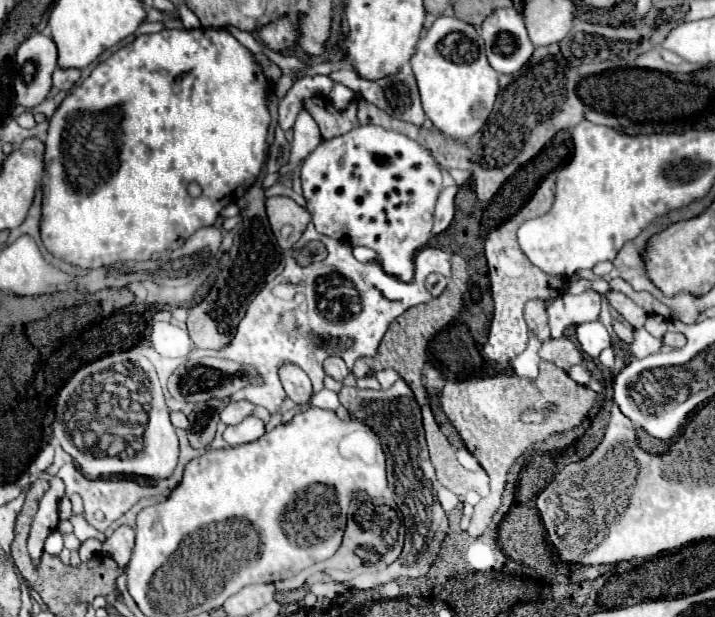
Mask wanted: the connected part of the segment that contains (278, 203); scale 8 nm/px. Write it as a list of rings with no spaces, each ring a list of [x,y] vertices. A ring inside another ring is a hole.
[[[285,196],[267,198],[267,216],[269,216],[269,222],[271,222],[271,230],[273,230],[277,242],[279,242],[279,246],[283,250],[289,250],[301,238],[303,230],[311,222],[309,210],[299,206],[291,198],[285,198]],[[283,226],[291,226],[293,228],[289,236],[281,234]]]

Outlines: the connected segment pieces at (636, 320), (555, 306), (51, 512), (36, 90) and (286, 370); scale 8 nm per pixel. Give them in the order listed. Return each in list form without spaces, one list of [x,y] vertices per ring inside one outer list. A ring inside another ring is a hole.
[[[613,304],[613,306],[619,306],[619,312],[623,312],[623,316],[625,316],[625,320],[637,330],[637,328],[641,328],[643,324],[645,324],[645,320],[647,320],[647,312],[643,310],[643,308],[639,308],[639,306],[635,306],[635,304],[627,304],[625,308],[621,306],[621,304]]]
[[[561,294],[547,308],[551,338],[563,338],[569,326],[579,326],[585,322],[599,320],[599,310],[591,310],[591,294]]]
[[[47,474],[47,480],[49,480],[51,488],[49,488],[49,492],[41,498],[39,510],[37,510],[35,518],[33,518],[31,532],[29,532],[29,554],[31,554],[33,560],[39,560],[39,558],[41,558],[45,538],[57,528],[57,524],[59,524],[57,500],[65,496],[65,484],[63,484],[61,478]]]
[[[33,34],[17,48],[15,102],[27,110],[41,104],[51,90],[51,74],[57,68],[57,50],[47,34]]]
[[[287,364],[279,370],[279,376],[281,376],[281,382],[283,382],[283,388],[287,392],[287,396],[295,402],[295,404],[309,404],[311,402],[311,396],[313,396],[313,386],[311,386],[311,380],[309,376],[299,368],[299,366],[293,366],[293,364]]]

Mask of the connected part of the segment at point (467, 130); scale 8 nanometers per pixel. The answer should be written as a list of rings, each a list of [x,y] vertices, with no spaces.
[[[439,16],[419,40],[417,52],[411,58],[411,70],[417,78],[423,110],[437,130],[451,138],[471,138],[487,122],[499,84],[499,74],[489,66],[483,52],[483,38],[477,30],[459,18]]]

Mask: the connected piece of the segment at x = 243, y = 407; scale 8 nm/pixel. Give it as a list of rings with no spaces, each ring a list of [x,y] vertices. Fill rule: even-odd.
[[[241,400],[241,402],[229,402],[223,410],[221,410],[221,420],[225,424],[239,424],[243,422],[247,416],[253,416],[255,412],[255,404],[253,402],[247,402],[247,400]]]

